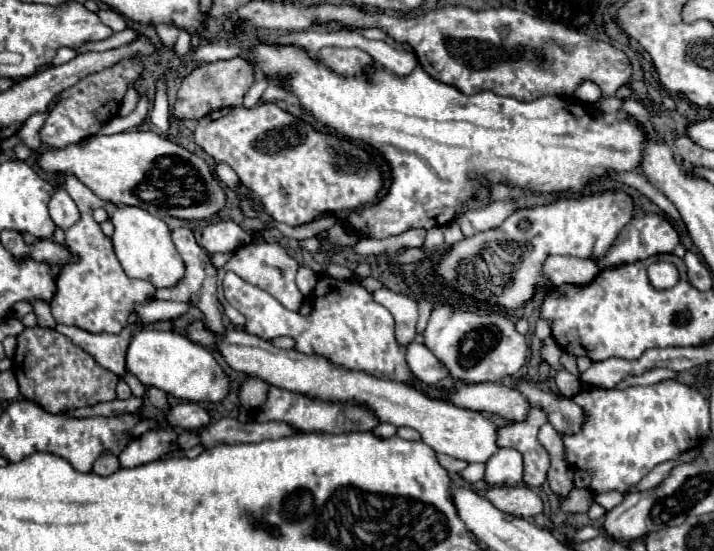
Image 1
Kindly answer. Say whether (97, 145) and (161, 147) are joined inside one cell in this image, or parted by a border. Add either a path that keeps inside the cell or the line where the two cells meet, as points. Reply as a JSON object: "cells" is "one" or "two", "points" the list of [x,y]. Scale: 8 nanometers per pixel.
{"cells":"one","points":[[108,154]]}

